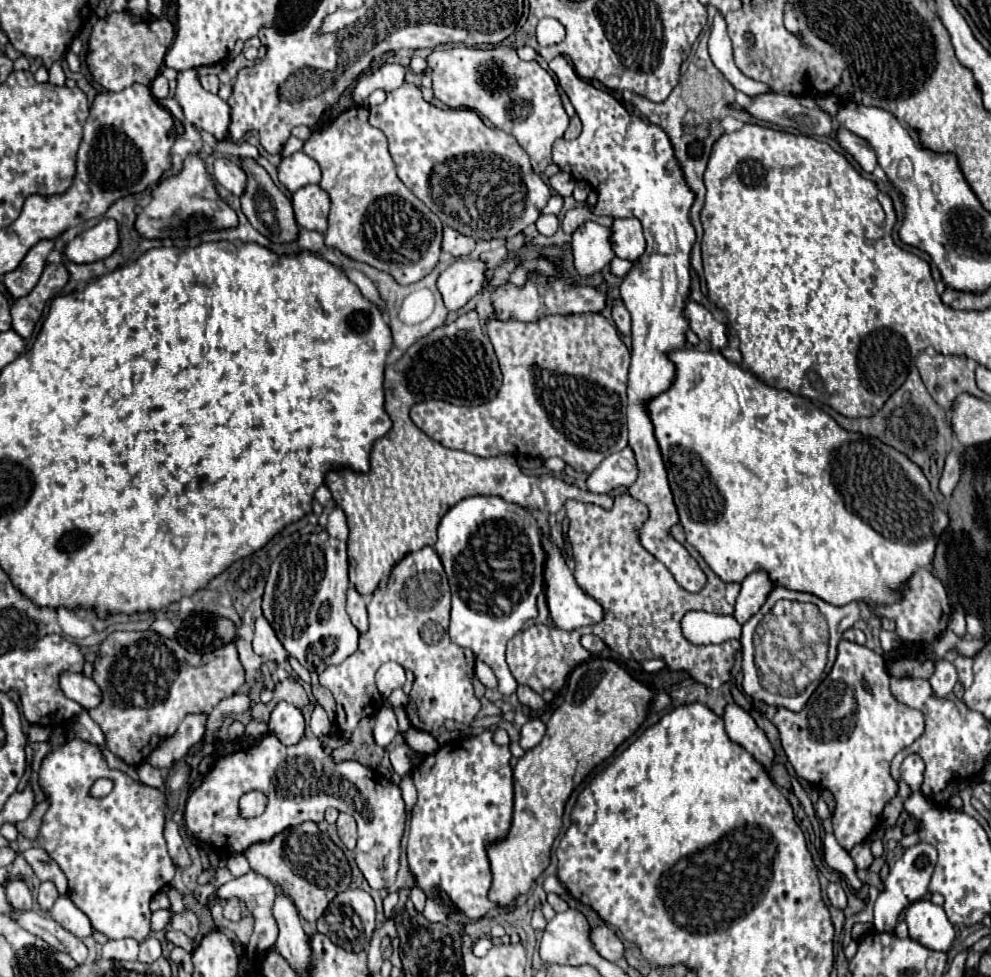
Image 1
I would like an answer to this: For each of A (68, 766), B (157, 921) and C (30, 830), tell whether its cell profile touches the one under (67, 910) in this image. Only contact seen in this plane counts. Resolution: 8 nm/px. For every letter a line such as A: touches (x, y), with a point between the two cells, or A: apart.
A: touches (81, 910)
B: apart
C: apart

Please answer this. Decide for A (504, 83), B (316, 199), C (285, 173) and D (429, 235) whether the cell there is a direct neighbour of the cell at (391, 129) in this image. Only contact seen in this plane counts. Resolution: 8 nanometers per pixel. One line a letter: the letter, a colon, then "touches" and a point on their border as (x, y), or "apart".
A: touches (521, 147)
B: apart
C: apart
D: touches (396, 171)

